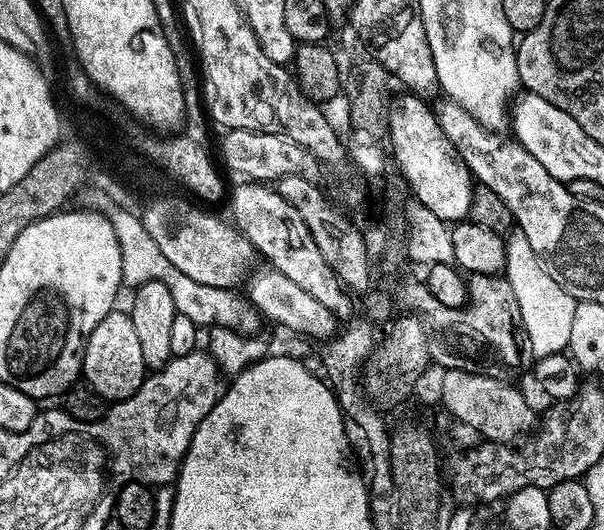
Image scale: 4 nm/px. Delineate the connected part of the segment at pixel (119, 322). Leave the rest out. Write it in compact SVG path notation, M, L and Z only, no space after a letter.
M127 311L108 312L106 318L102 318L98 326L94 326L84 344L83 379L104 401L115 402L133 396L142 386L145 375L142 350L131 315Z

